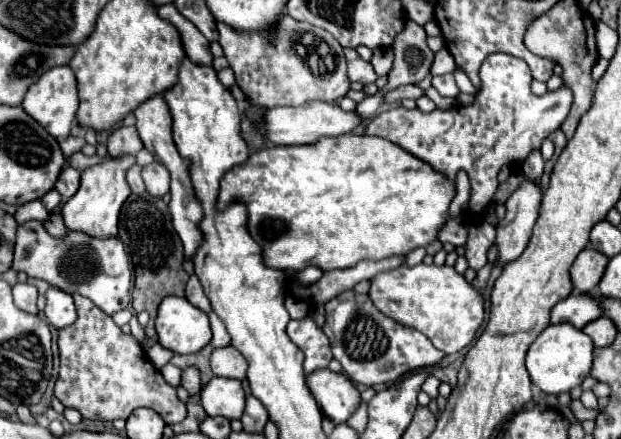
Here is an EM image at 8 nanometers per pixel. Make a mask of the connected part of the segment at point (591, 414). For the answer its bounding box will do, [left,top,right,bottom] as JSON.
[569,399,597,421]

